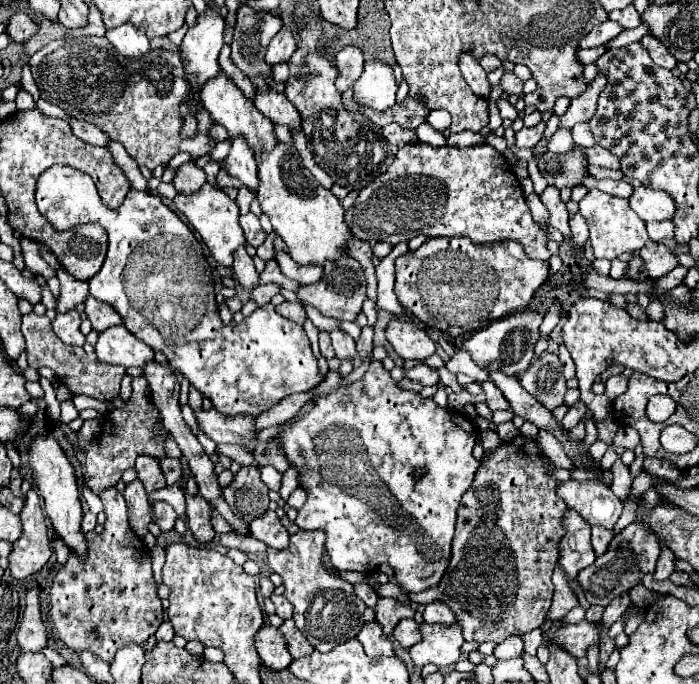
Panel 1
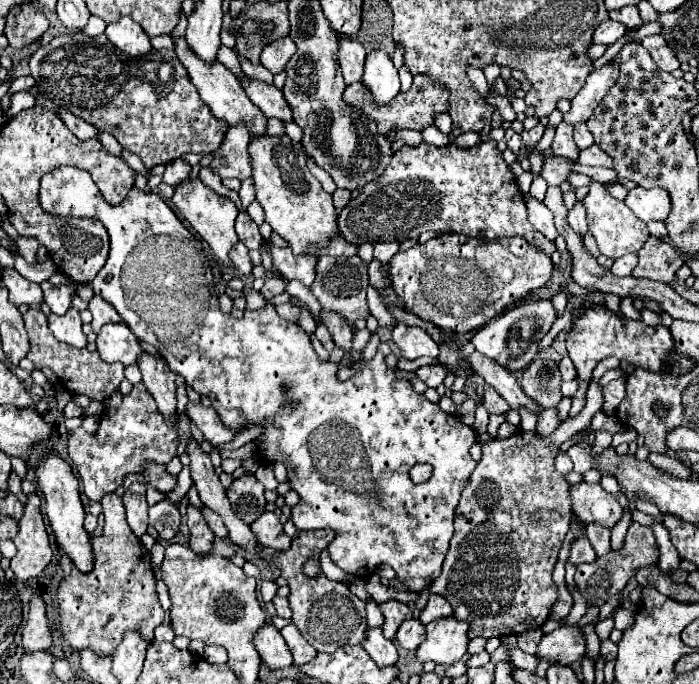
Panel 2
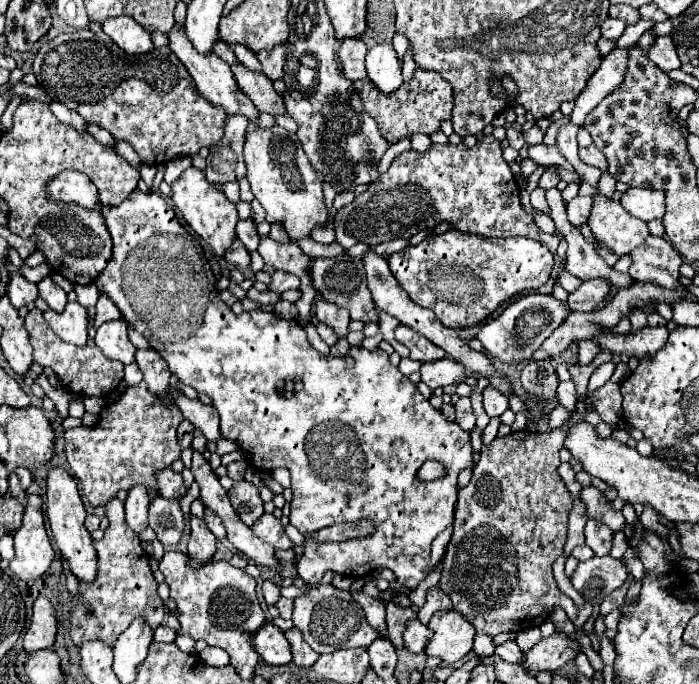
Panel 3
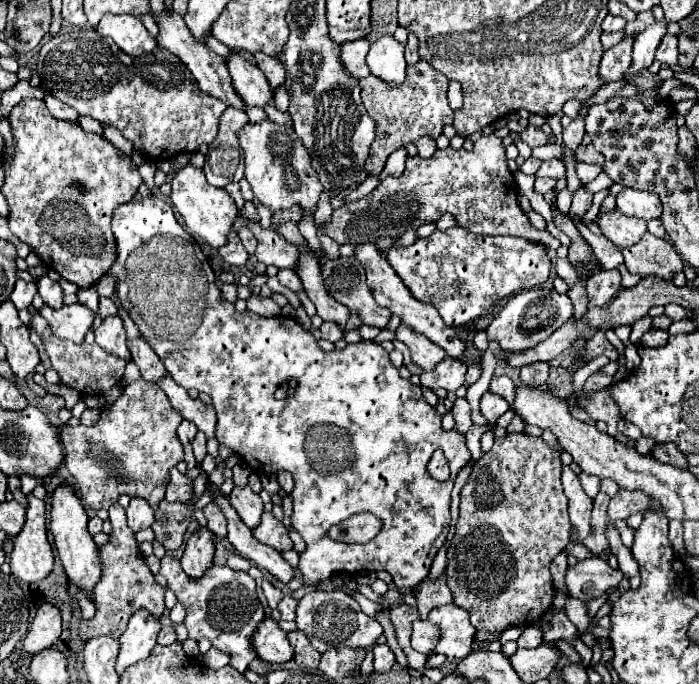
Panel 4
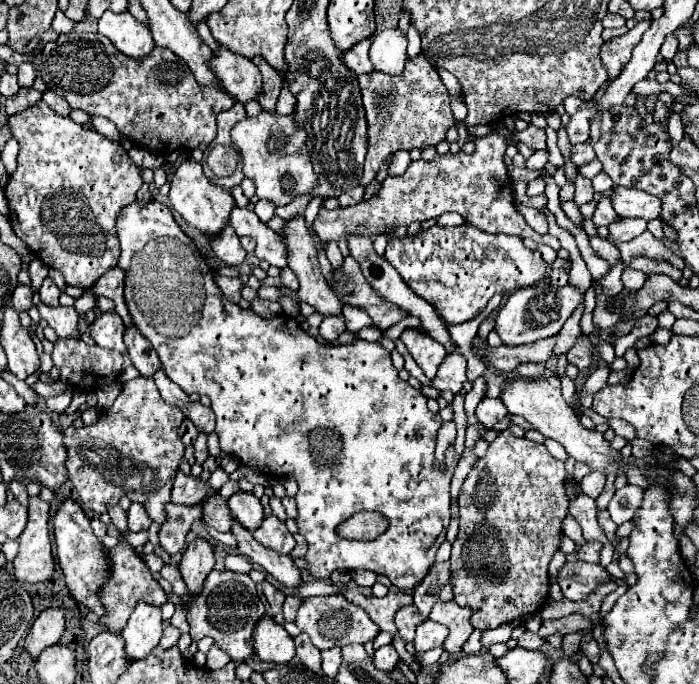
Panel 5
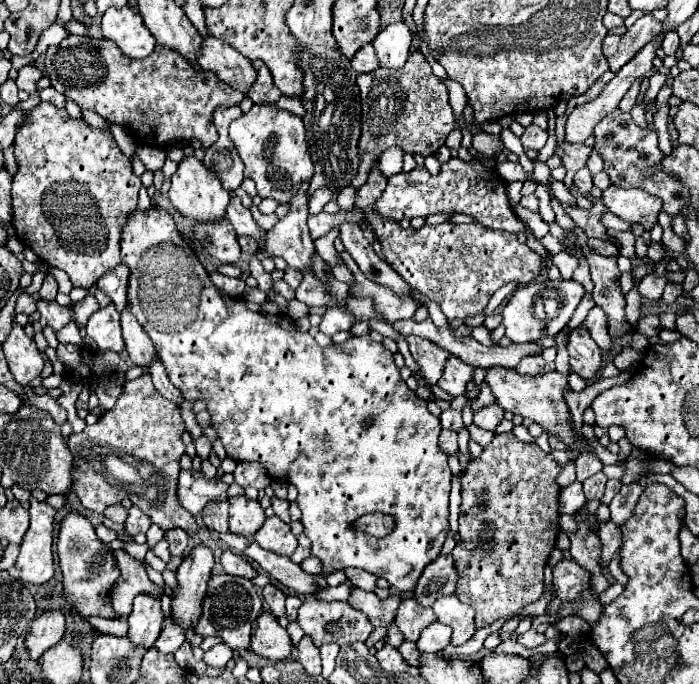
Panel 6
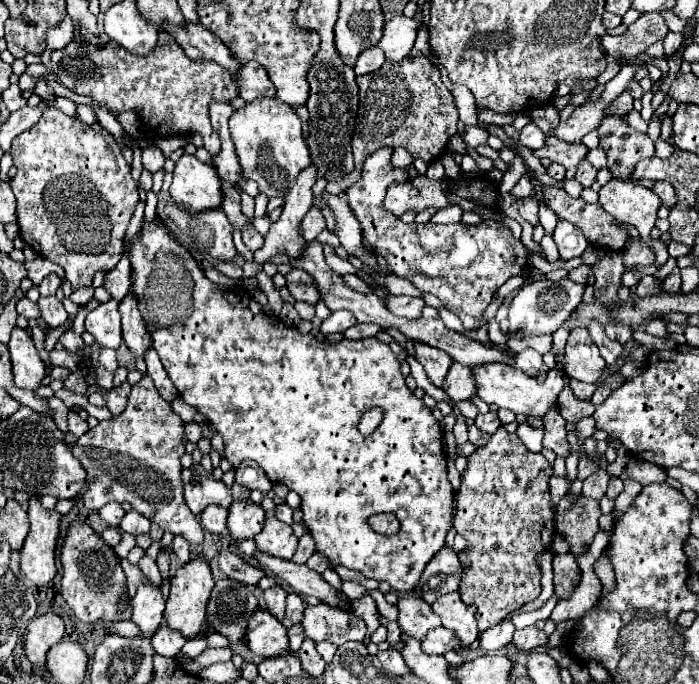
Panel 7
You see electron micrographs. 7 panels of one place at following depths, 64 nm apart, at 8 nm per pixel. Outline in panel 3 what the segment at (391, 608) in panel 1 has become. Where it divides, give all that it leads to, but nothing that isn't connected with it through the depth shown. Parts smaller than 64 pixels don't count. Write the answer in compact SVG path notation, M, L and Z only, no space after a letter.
M386 604L386 624L388 624L388 638L396 648L406 648L404 644L404 630L406 622L414 620L416 612L412 608L402 608L396 604Z

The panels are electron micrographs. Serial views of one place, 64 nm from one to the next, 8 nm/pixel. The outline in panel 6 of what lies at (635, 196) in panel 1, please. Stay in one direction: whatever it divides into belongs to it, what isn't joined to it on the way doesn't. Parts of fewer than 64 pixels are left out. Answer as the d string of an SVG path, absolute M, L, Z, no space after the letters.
M616 184L602 192L602 202L618 218L642 224L646 232L658 222L658 212L662 210L660 198L650 196L642 188L620 188Z

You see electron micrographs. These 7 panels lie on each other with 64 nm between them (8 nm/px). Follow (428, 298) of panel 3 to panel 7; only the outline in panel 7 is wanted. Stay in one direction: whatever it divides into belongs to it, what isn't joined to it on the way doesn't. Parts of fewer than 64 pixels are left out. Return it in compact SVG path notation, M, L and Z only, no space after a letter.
M380 148L374 154L370 154L364 164L362 164L362 178L354 182L352 186L346 188L346 198L348 206L358 218L362 226L362 238L364 238L364 248L372 254L382 256L388 262L388 268L392 274L410 280L420 292L430 292L442 300L442 306L454 314L470 314L474 318L482 318L486 306L490 304L492 296L496 290L516 274L522 274L530 270L528 264L528 252L520 240L512 236L512 232L498 222L480 222L478 226L468 226L468 224L404 224L398 216L388 212L384 208L384 196L390 184L394 182L404 182L408 178L408 172L402 168L394 168L390 158L392 158L394 148Z

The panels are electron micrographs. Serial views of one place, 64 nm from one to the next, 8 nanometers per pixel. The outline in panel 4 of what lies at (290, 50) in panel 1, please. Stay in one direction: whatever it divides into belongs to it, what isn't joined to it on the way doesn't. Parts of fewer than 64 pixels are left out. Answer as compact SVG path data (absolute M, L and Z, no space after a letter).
M258 52L254 58L256 58L256 66L268 78L268 84L270 84L272 92L276 92L276 88L280 88L284 84L284 80L286 80L284 66L280 64L280 60L268 60L268 56L264 56L262 52Z

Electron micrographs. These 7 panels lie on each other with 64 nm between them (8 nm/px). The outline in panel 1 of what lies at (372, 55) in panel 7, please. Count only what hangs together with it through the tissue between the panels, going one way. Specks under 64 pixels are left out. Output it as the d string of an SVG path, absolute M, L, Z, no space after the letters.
M344 46L338 56L336 56L336 66L340 70L340 78L336 80L336 88L340 92L348 90L362 74L362 70L356 70L356 68L362 68L364 66L364 56L362 56L362 50L358 46Z

